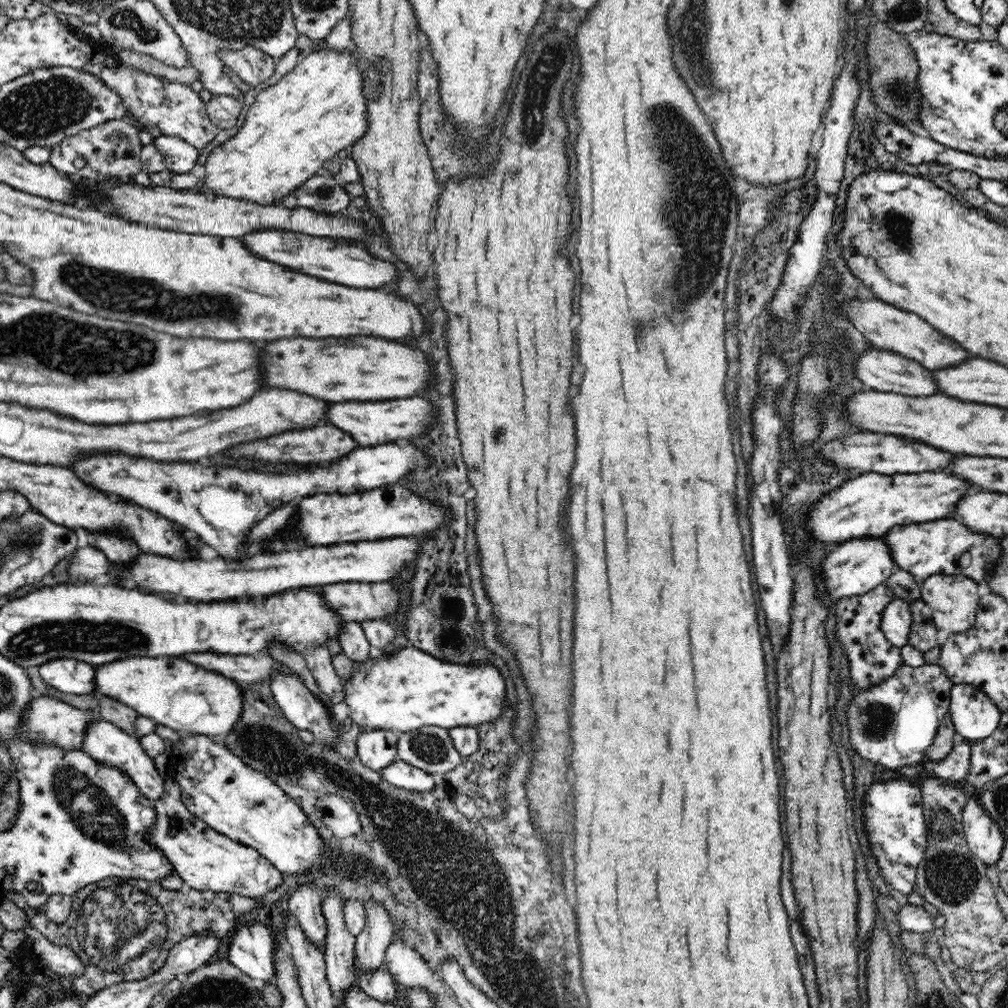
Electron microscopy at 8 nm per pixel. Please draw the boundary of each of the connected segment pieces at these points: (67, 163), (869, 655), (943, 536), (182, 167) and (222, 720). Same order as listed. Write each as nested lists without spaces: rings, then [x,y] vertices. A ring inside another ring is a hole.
[[[124,118],[109,120],[90,130],[82,130],[78,134],[66,137],[62,142],[53,145],[49,163],[60,173],[67,173],[76,178],[90,179],[99,183],[136,184],[144,187],[154,186],[149,172],[144,170],[140,161],[142,141],[138,128]]]
[[[886,584],[878,585],[873,591],[863,595],[851,596],[848,599],[838,601],[836,606],[836,626],[842,644],[846,646],[848,660],[850,660],[850,674],[858,688],[870,688],[872,684],[878,684],[880,680],[886,680],[892,676],[900,666],[904,665],[900,647],[895,647],[886,639],[880,629],[882,610],[896,598],[894,592]]]
[[[958,518],[922,521],[921,523],[894,526],[882,537],[886,541],[886,546],[890,548],[892,560],[897,568],[906,570],[914,576],[916,582],[921,583],[930,575],[964,575],[977,583],[986,580],[986,570],[990,568],[992,561],[998,560],[1000,547],[996,537],[970,531]]]
[[[160,135],[153,139],[162,153],[168,170],[178,174],[188,173],[199,157],[198,148],[188,144],[178,136]]]
[[[165,656],[160,658],[130,658],[130,660],[116,660],[114,664],[102,664],[96,668],[98,672],[98,684],[94,683],[93,694],[106,694],[114,696],[114,700],[122,700],[133,708],[139,716],[147,716],[156,724],[171,728],[182,734],[226,736],[233,731],[237,722],[241,719],[244,708],[245,689],[241,688],[237,681],[222,676],[218,672],[210,672],[198,664],[177,656]]]

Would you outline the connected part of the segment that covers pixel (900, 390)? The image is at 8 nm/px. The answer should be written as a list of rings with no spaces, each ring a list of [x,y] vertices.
[[[868,350],[862,354],[856,362],[856,376],[864,384],[866,389],[878,392],[895,392],[904,396],[932,396],[938,394],[934,378],[931,378],[931,370],[924,368],[914,360],[904,356],[882,350]]]

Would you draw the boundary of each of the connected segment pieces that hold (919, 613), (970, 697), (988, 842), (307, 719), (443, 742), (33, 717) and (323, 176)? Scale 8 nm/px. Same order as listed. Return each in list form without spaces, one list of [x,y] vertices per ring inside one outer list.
[[[921,599],[910,601],[912,621],[907,644],[920,652],[932,650],[936,646],[936,634],[939,631],[934,624],[931,608]]]
[[[957,684],[951,688],[948,715],[956,732],[968,742],[975,742],[988,738],[998,728],[1003,713],[984,691]]]
[[[970,796],[962,812],[965,839],[974,857],[980,857],[986,866],[995,865],[1000,858],[1006,835],[984,811],[978,798]]]
[[[274,669],[271,674],[271,691],[286,718],[299,730],[310,731],[315,735],[315,742],[322,743],[324,748],[338,750],[343,724],[335,718],[333,711],[329,710],[317,697],[317,693],[311,692],[296,675],[286,676],[278,669]]]
[[[424,726],[398,734],[397,759],[440,778],[462,764],[448,729]]]
[[[36,695],[25,708],[25,714],[21,716],[20,731],[21,736],[29,737],[29,740],[46,741],[64,750],[77,750],[81,749],[84,743],[85,732],[98,720],[100,716],[97,712],[78,709],[48,695],[42,697]]]
[[[321,171],[288,196],[282,196],[278,204],[286,208],[312,208],[316,212],[338,213],[348,207],[350,198],[340,180]]]

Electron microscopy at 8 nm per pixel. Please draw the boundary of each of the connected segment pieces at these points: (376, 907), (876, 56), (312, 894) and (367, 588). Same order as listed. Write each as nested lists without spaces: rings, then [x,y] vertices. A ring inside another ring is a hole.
[[[364,903],[366,915],[362,932],[355,940],[355,964],[360,971],[385,966],[385,952],[394,934],[394,923],[386,907],[378,903]]]
[[[878,22],[878,24],[870,26],[868,71],[870,91],[877,106],[902,125],[906,122],[918,124],[919,64],[915,58],[914,49],[905,36],[897,33],[894,29],[890,29],[886,23]]]
[[[300,884],[296,886],[296,892],[290,895],[288,907],[306,937],[323,952],[327,926],[321,909],[322,900],[323,896],[318,893],[314,884]]]
[[[349,582],[321,586],[321,596],[345,622],[384,618],[398,608],[400,590],[390,582]]]

